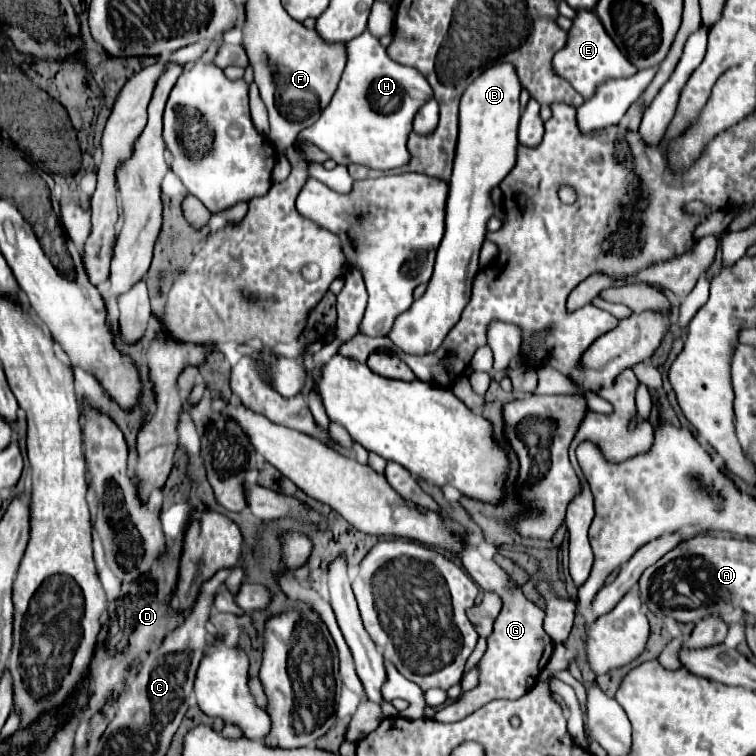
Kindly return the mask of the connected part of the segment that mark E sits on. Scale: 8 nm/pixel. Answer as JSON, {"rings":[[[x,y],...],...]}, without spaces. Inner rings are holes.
{"rings":[[[577,11],[573,27],[567,31],[565,47],[553,56],[553,67],[555,73],[567,79],[585,99],[589,99],[603,81],[613,77],[631,77],[637,71],[629,59],[625,59],[613,39],[609,39],[607,31],[601,27],[601,21],[593,11]]]}

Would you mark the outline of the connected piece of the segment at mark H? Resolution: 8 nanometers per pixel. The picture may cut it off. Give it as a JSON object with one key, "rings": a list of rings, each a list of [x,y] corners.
{"rings":[[[367,31],[347,43],[347,67],[331,103],[319,121],[303,129],[299,137],[317,145],[339,165],[359,163],[381,171],[401,167],[409,163],[405,143],[413,127],[413,117],[431,95],[427,79],[415,67],[405,67],[389,59],[379,39]]]}

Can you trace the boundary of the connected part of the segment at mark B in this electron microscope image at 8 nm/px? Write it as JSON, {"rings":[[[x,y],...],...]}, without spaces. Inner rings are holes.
{"rings":[[[497,63],[497,67],[489,67],[489,71],[483,71],[477,79],[473,79],[461,95],[457,155],[453,161],[453,175],[449,179],[447,225],[437,251],[435,271],[427,283],[425,295],[419,301],[413,301],[409,311],[397,317],[393,331],[387,335],[405,353],[425,355],[439,349],[471,297],[471,281],[479,271],[479,249],[485,241],[487,219],[493,213],[499,213],[502,224],[505,222],[505,213],[501,213],[501,207],[493,205],[489,191],[497,187],[515,165],[519,143],[517,125],[521,117],[519,91],[521,83],[513,65]]]}

